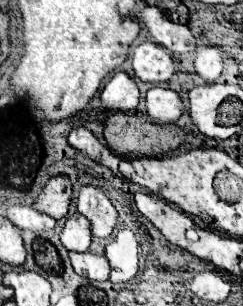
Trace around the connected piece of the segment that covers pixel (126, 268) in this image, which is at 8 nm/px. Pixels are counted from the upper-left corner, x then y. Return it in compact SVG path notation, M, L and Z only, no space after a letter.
M120 230L106 246L106 258L112 268L110 282L114 284L130 282L138 272L138 244L134 232Z

